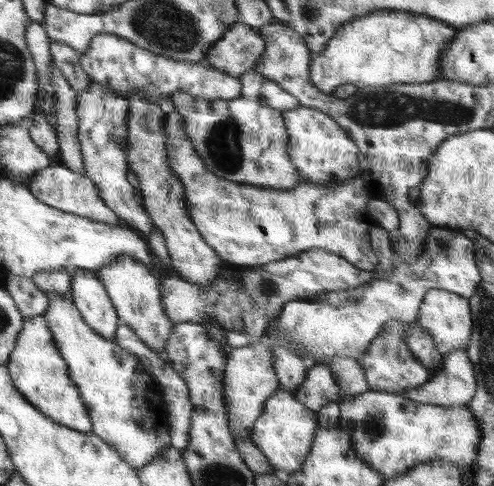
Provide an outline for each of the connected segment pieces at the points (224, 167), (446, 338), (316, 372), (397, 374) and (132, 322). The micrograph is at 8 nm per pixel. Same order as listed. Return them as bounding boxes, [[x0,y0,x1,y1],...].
[[170,93,304,190],[418,289,472,356],[292,364,340,411],[360,319,428,393],[98,256,175,362]]

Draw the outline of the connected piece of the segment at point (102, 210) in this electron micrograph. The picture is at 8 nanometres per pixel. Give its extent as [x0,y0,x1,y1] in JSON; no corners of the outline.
[27,164,122,226]

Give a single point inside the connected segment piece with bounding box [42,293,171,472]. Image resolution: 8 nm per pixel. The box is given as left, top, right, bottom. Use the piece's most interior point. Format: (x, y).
(126, 401)

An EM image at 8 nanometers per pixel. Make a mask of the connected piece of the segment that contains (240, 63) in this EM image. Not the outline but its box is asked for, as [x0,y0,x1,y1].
[204,23,266,78]

